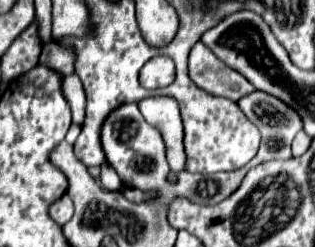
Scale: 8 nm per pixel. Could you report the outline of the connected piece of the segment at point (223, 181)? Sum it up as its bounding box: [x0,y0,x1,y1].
[100,103,250,205]

